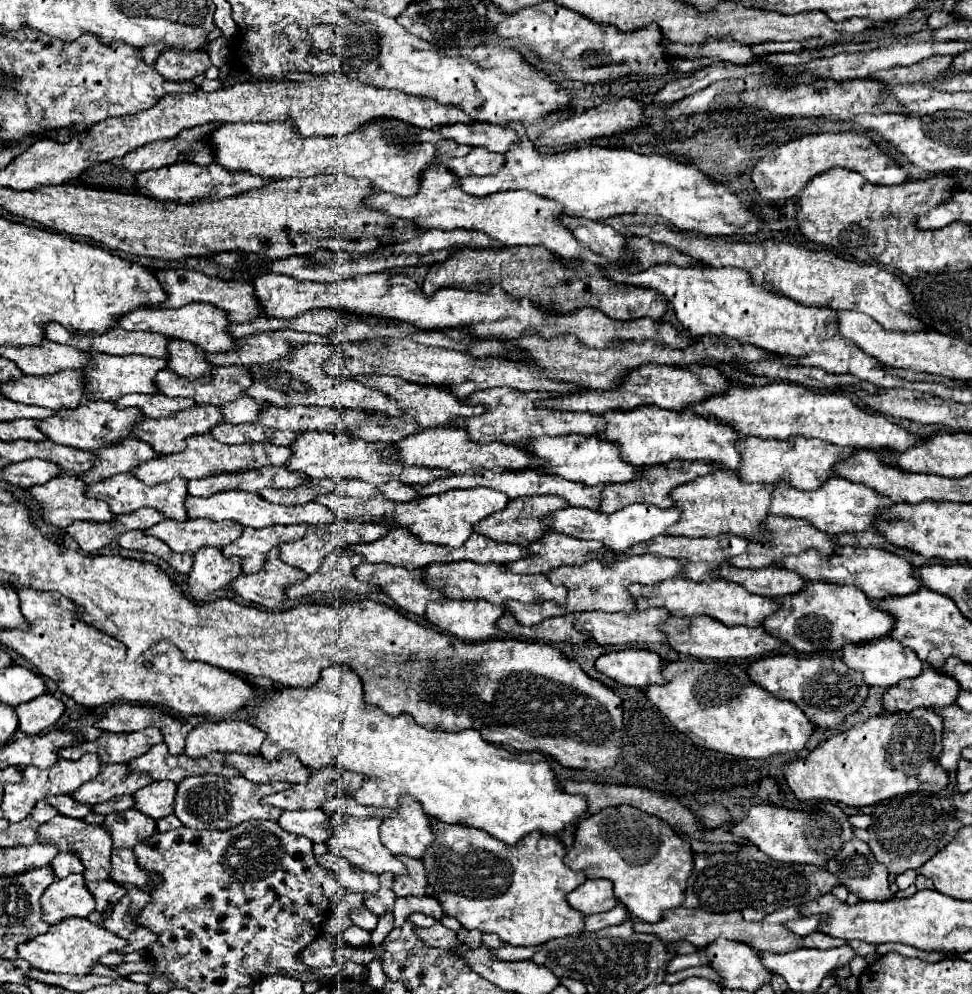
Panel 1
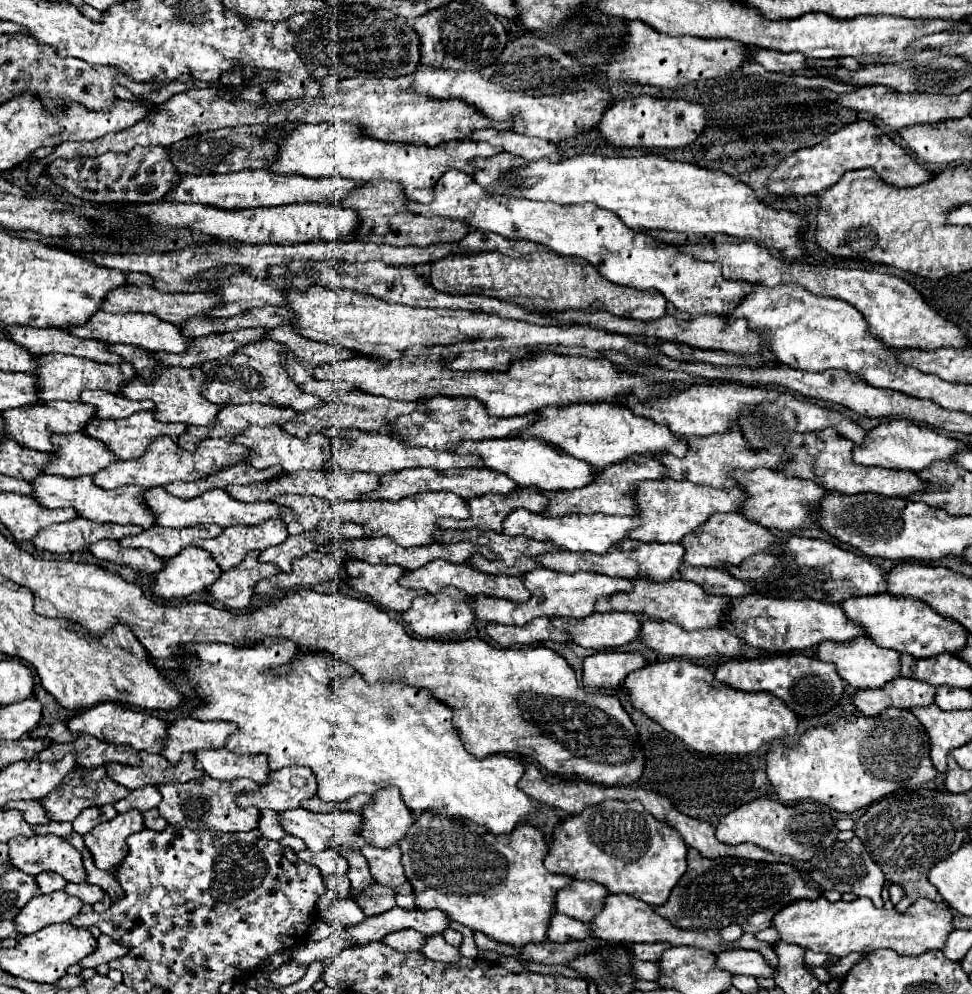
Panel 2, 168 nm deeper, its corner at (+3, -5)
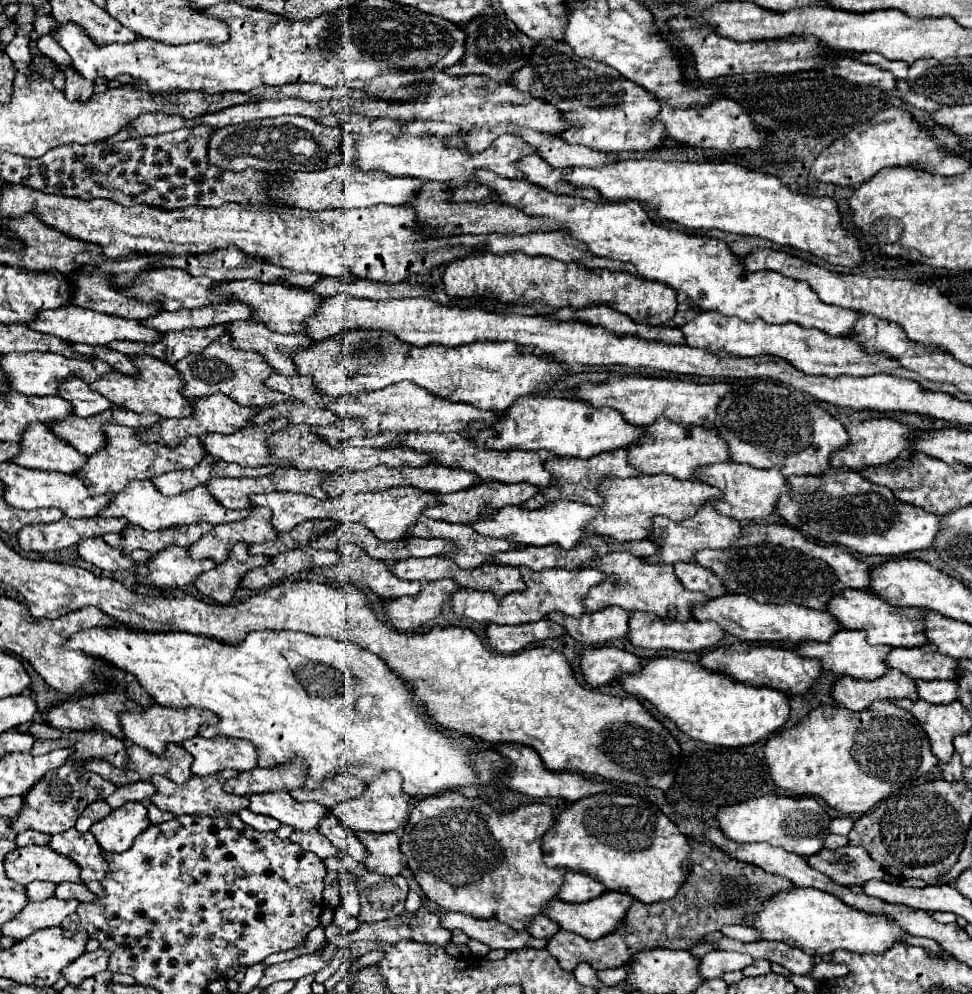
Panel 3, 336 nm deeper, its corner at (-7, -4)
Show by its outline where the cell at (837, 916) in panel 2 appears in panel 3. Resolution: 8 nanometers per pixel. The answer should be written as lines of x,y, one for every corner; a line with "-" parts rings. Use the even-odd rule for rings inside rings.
799,887
767,901
763,911
751,917
747,925
757,929
767,941
783,941
809,955
829,955
837,949
853,953
883,953
895,943
901,943
901,937
905,935
899,923
885,913
865,913
845,905
825,891

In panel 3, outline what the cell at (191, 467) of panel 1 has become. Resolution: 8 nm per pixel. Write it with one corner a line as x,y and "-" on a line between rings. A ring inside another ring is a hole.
107,425
107,433
111,433
111,449
107,449
107,453
93,453
87,465
77,473
77,477
87,483
91,493
119,493
131,481
155,479
169,471
187,471
207,457
207,449
199,437
189,437
189,441
179,445
179,449
171,449
161,443
141,441
139,431
131,427

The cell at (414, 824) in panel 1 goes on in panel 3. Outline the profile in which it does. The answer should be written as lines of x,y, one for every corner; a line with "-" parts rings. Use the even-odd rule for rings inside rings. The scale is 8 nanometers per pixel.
383,773
383,777
377,777
367,785
367,793
363,797
357,797
355,801
343,801
339,803
333,813
341,819
341,823
351,831
369,831
369,833
391,833
405,825
409,817
409,799
403,793
403,779
399,773

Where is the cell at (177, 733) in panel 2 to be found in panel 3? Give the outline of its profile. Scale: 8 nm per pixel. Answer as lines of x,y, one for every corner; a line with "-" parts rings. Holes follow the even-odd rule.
153,705
153,707
145,707
143,713
123,713
121,717
123,721
123,731
127,733
127,739
149,749
155,755
163,755
169,743
183,743
191,737
199,735
199,727
209,723
209,725
217,725
219,717
215,713
203,711
203,709
169,709
163,705

